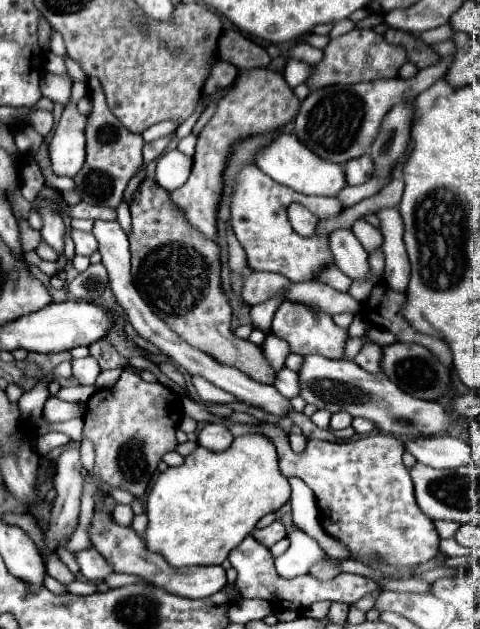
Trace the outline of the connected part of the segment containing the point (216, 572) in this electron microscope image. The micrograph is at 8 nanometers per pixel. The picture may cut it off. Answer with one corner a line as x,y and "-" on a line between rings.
105,506
97,508
93,514
91,526
89,526
89,538
91,538
93,548
107,560
107,564
111,566
113,572
139,576
145,582
155,584
175,596
207,598
215,592
219,592
227,584
225,570
221,566
187,566
187,568
171,570
171,566
167,566
167,562
163,562
163,558
159,558
159,554
147,554
147,550
143,550
143,538
137,536
135,530
117,524
113,520
111,510
107,510

